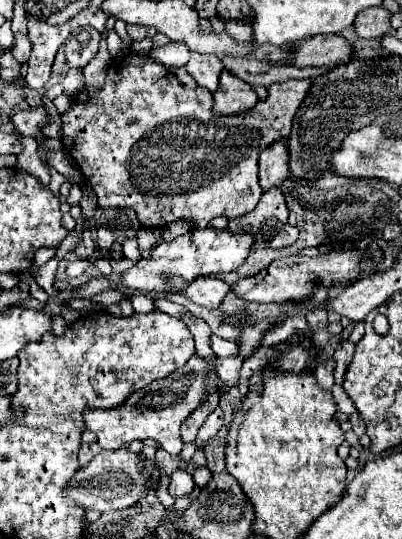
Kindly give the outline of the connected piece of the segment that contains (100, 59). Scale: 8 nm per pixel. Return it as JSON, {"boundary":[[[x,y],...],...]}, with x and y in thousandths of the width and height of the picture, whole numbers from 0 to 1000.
{"boundary":[[[271,32],[264,39],[261,56],[251,63],[249,91],[239,98],[239,106],[224,113],[219,124],[209,124],[209,143],[214,143],[214,158],[234,158],[249,161],[259,154],[264,143],[264,124],[274,117],[274,98],[269,98],[266,69],[276,54],[281,54],[291,35]]]}

